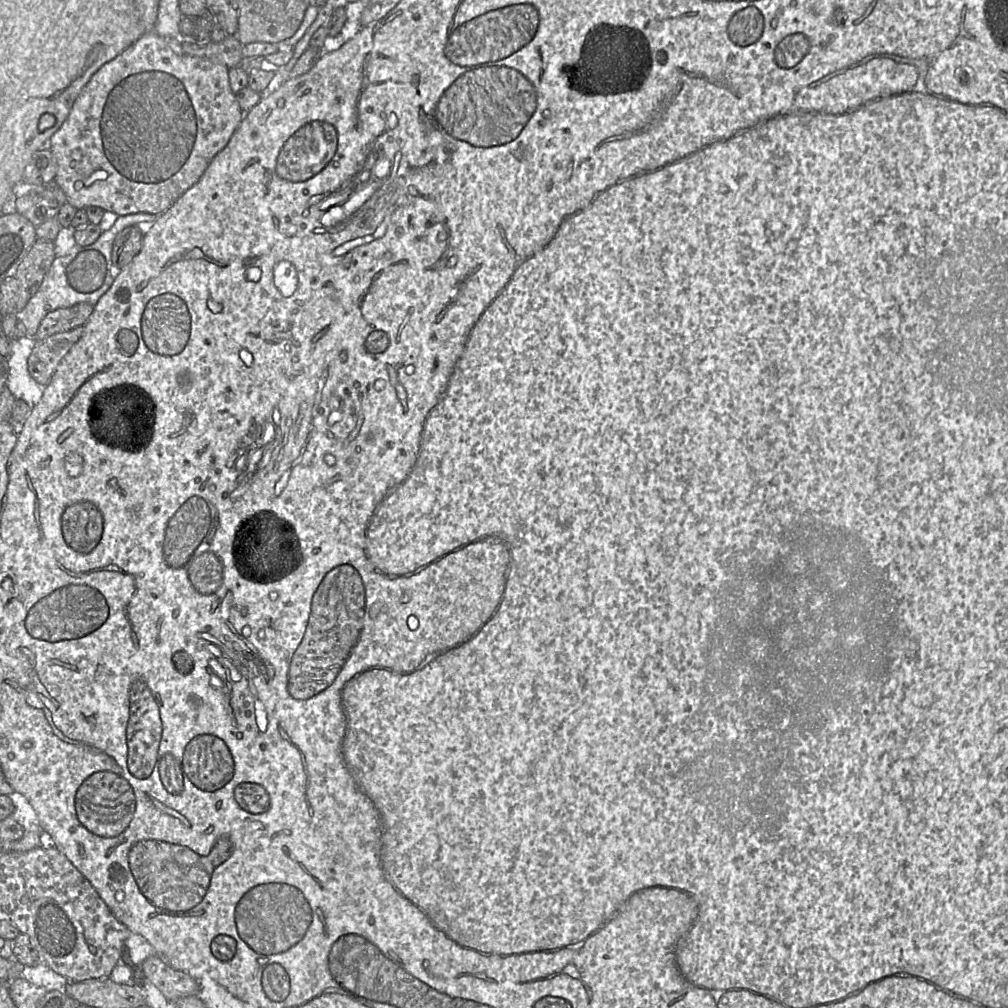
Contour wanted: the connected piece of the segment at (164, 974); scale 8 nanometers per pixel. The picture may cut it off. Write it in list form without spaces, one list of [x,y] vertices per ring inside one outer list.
[[[150,956],[141,965],[141,970],[152,984],[172,1002],[187,996],[196,996],[199,992],[199,981],[190,975],[166,965],[157,956]]]

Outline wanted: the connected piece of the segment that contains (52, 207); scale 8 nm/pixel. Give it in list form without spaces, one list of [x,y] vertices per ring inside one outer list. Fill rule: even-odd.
[[[56,180],[42,185],[31,185],[21,181],[13,189],[17,196],[15,206],[17,212],[37,227],[50,218],[57,217],[66,195]]]

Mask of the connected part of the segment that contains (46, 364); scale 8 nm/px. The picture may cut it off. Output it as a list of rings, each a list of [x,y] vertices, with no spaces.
[[[83,326],[53,334],[36,341],[28,358],[29,374],[36,382],[47,385],[62,358],[80,339],[84,331]]]

